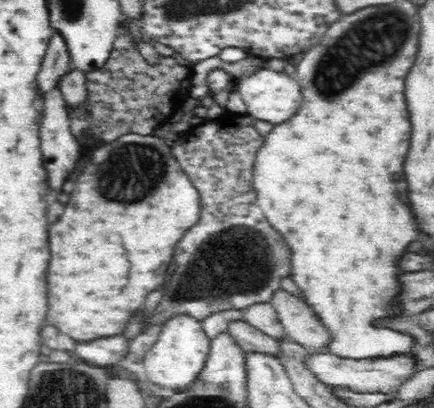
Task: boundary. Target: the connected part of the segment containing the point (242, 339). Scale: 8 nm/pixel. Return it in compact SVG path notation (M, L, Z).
M236 319L229 323L227 332L232 335L234 342L240 346L243 351L251 349L260 349L262 352L278 354L278 340L265 335L262 331L252 326L245 319Z

